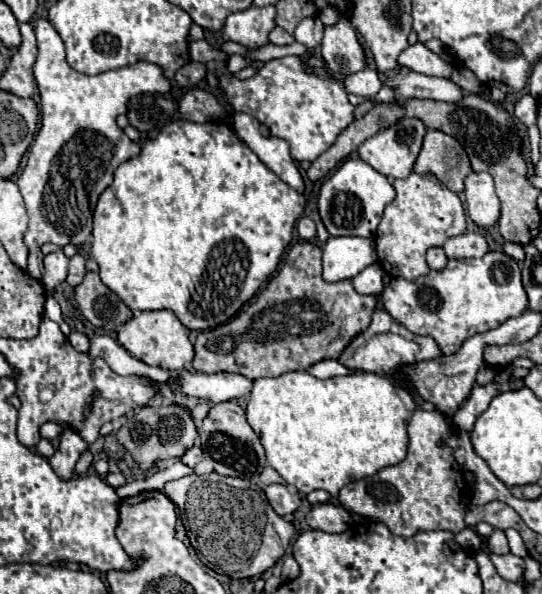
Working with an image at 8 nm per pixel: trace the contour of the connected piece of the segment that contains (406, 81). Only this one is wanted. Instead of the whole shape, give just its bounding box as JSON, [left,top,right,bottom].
[377,68,465,102]

